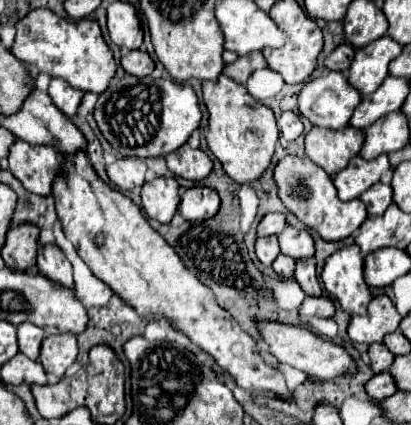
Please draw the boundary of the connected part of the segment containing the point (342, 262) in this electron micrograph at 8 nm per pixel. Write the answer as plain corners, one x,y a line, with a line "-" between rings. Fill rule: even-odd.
356,244
340,248
326,260
322,282
344,312
352,316
366,312
372,294
364,282
364,260

